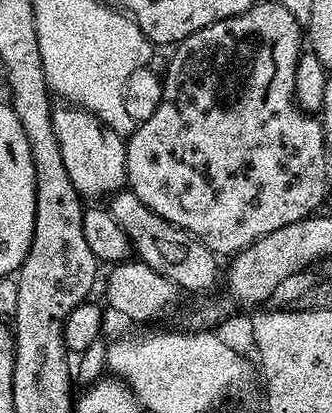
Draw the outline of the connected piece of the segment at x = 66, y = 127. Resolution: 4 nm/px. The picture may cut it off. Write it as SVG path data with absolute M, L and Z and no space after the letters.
M60 104L52 110L52 127L54 136L58 136L58 148L62 148L62 161L66 164L66 173L70 175L70 184L74 184L81 199L104 200L125 189L128 147L122 135L98 120L95 114L71 104Z

